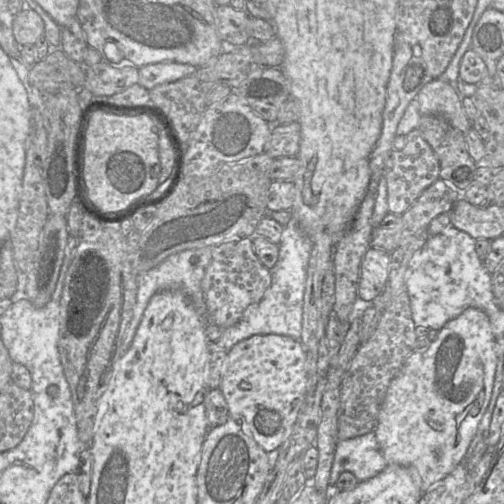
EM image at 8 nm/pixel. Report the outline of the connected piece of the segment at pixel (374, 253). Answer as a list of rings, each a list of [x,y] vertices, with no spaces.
[[[370,248],[360,266],[358,297],[372,302],[385,289],[390,265],[390,254]]]

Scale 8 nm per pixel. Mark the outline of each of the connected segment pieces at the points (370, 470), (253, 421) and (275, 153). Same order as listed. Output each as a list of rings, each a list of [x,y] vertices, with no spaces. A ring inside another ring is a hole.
[[[375,432],[338,441],[329,482],[331,486],[335,486],[340,474],[345,471],[353,473],[359,482],[363,482],[377,476],[387,465],[388,463],[380,450]]]
[[[265,334],[265,335],[253,335],[243,341],[240,341],[234,345],[228,355],[223,367],[223,377],[220,383],[220,389],[224,395],[229,408],[229,415],[238,424],[242,426],[255,440],[255,442],[263,448],[264,451],[271,452],[278,449],[283,442],[291,434],[294,424],[297,420],[298,413],[303,406],[304,400],[308,392],[308,377],[307,377],[307,356],[303,349],[300,340],[295,340],[289,336],[277,335],[277,334]]]
[[[299,121],[271,125],[271,133],[265,145],[264,153],[272,159],[297,156],[301,140]]]

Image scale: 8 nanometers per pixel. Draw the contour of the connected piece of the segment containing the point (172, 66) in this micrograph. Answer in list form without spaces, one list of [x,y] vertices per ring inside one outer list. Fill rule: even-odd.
[[[161,62],[138,68],[138,83],[150,91],[155,86],[178,81],[187,77],[198,68],[190,64]]]

